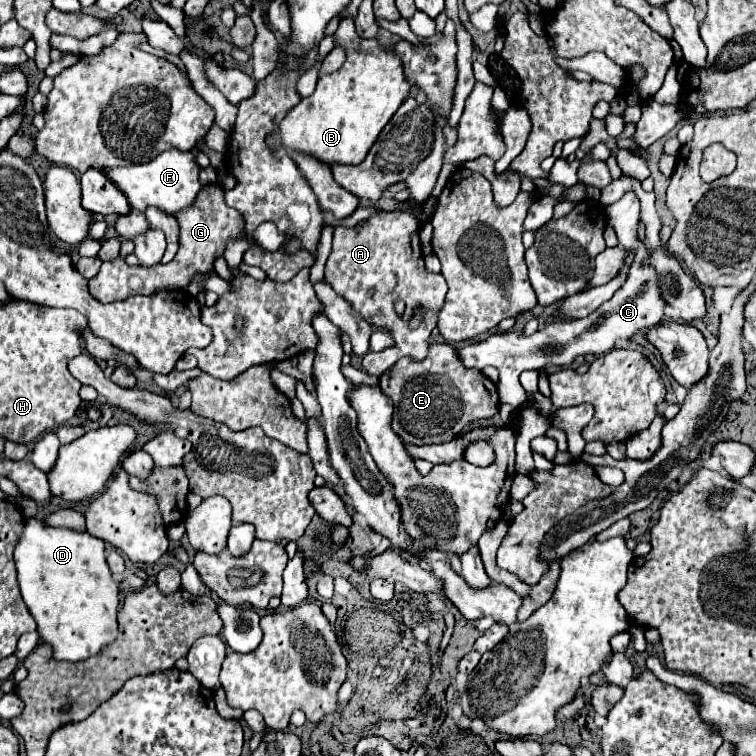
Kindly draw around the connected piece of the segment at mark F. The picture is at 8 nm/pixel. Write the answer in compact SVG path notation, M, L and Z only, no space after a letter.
M168 149L144 165L110 167L110 169L102 167L102 171L124 193L130 207L134 207L138 211L146 211L146 207L154 205L154 207L166 211L168 215L174 215L176 211L192 205L198 191L202 189L202 183L198 181L200 167L196 165L196 153L194 151L184 153L178 149Z

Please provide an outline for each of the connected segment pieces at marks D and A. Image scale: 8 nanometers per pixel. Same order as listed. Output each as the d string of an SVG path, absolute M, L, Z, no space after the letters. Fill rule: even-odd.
M32 517L14 547L14 563L22 599L38 623L42 641L54 647L58 661L84 661L114 641L120 589L108 569L102 539L86 531L50 527Z
M404 211L394 213L376 213L364 221L360 221L354 227L336 227L334 229L334 241L332 241L332 253L326 261L326 281L334 287L338 295L342 295L346 301L352 303L352 307L362 313L362 317L380 329L388 329L394 337L396 345L390 349L384 349L380 353L366 353L362 357L362 369L368 375L380 377L386 369L390 369L400 357L408 355L416 361L424 359L428 353L428 339L432 329L438 321L438 309L444 303L444 295L448 291L446 281L440 277L440 273L430 273L424 267L422 251L420 251L420 239L418 239L418 223L412 215ZM374 289L372 295L368 291ZM394 299L402 299L406 303L406 311L402 317L394 313ZM414 311L424 311L424 321L412 329L408 321L412 319Z

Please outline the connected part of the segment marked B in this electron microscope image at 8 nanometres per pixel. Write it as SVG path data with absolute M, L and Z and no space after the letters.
M354 19L340 21L334 33L334 47L346 51L342 67L318 77L316 91L302 99L280 123L276 135L268 139L272 147L284 145L290 151L312 155L328 165L358 165L396 109L408 99L410 83L404 77L402 61L384 49L376 39L362 39L354 31Z

